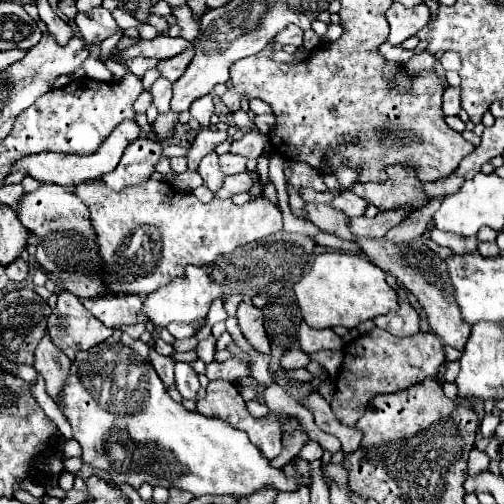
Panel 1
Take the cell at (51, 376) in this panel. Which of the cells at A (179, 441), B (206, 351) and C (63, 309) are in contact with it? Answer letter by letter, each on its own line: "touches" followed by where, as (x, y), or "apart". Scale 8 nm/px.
A: touches (64, 382)
B: apart
C: touches (58, 347)

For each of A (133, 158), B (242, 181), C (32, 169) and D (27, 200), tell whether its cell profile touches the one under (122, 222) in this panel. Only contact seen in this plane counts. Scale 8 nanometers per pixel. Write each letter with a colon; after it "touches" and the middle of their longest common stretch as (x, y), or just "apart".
A: touches (123, 187)
B: touches (222, 198)
C: touches (87, 179)
D: touches (93, 236)

